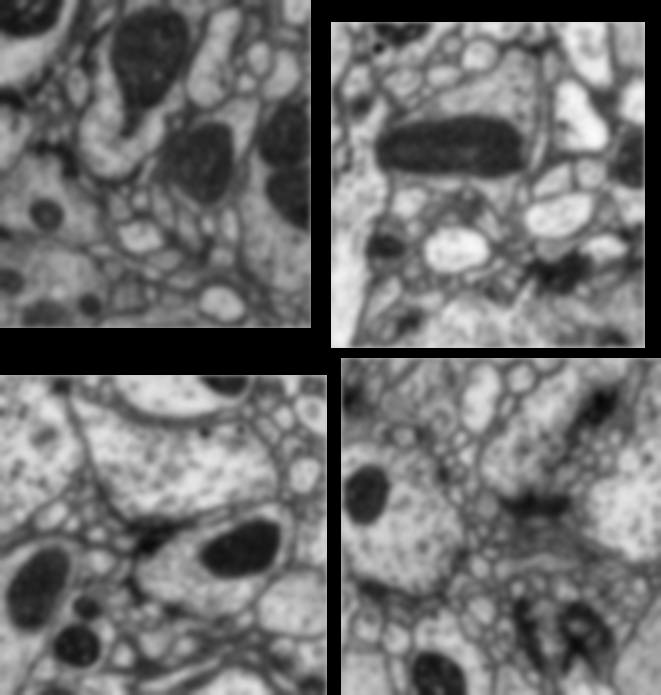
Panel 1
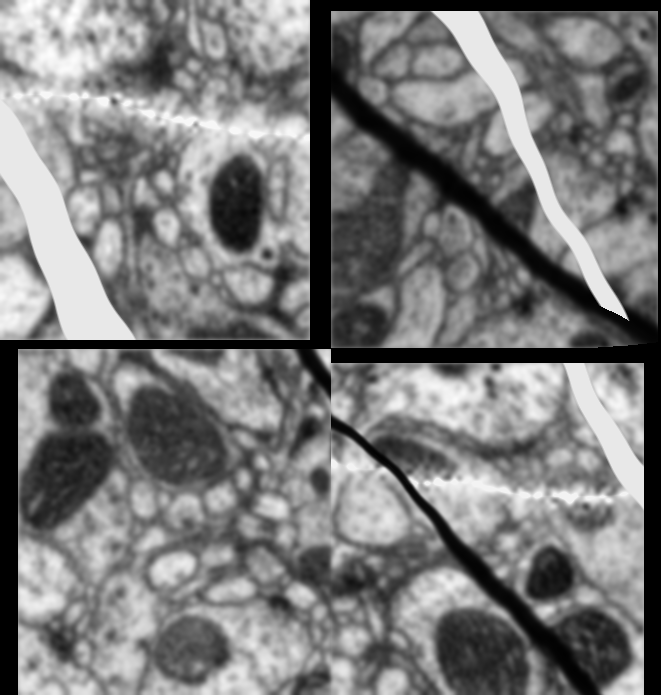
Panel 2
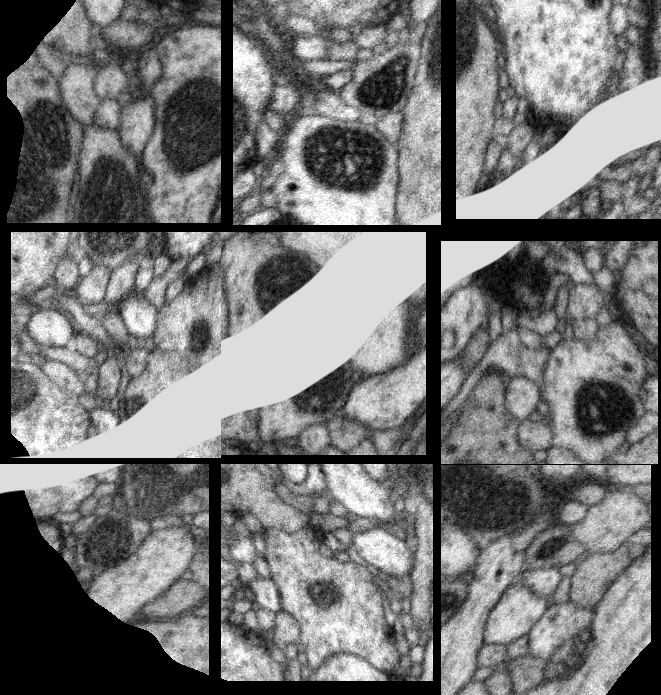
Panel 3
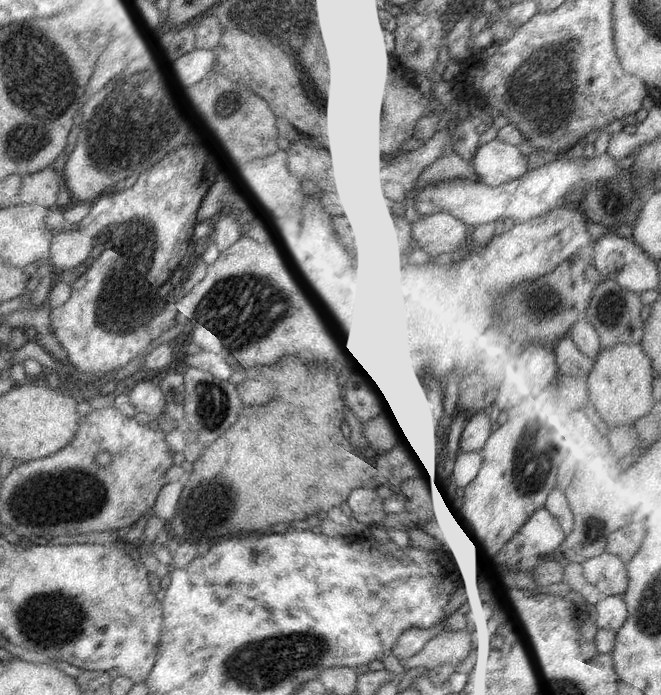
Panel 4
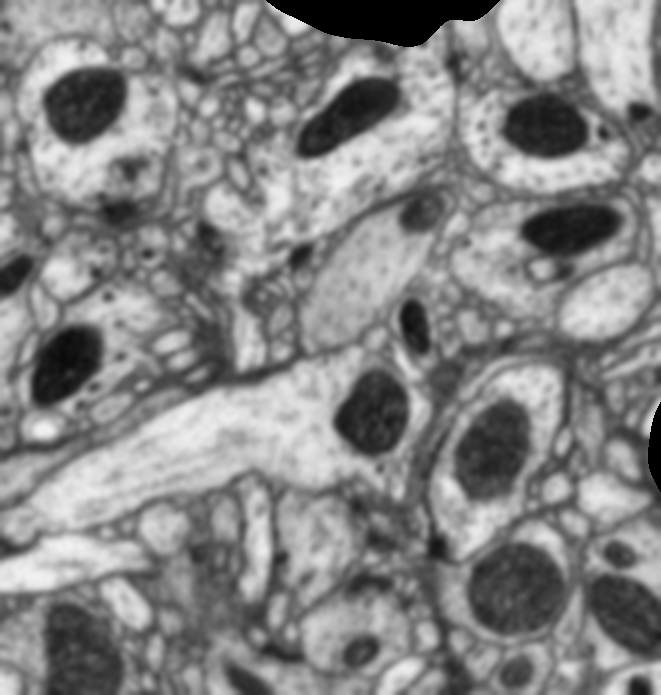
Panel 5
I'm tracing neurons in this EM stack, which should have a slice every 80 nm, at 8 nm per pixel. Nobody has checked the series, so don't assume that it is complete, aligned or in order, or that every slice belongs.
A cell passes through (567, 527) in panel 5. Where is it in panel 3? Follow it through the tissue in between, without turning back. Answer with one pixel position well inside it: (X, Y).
(77, 93)

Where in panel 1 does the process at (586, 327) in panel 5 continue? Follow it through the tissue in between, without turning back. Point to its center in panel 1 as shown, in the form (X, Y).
(301, 603)

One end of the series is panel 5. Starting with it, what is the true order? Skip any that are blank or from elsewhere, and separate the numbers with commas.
5, 4, 2, 3, 1

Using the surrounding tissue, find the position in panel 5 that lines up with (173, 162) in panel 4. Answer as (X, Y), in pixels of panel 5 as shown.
(471, 552)

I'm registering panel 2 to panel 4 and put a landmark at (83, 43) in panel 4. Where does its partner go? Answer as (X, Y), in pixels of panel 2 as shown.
(104, 512)

